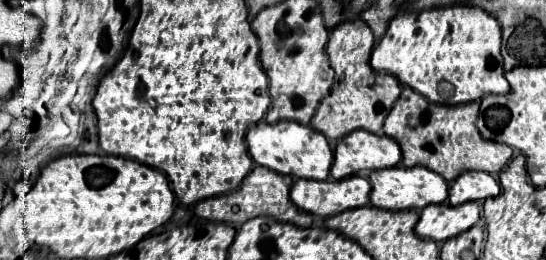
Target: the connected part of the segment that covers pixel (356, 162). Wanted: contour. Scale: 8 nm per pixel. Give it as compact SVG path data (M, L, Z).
M360 129L340 139L334 151L334 163L330 175L334 179L344 179L358 175L360 171L388 169L396 167L400 159L402 159L400 147L392 137L372 135Z

